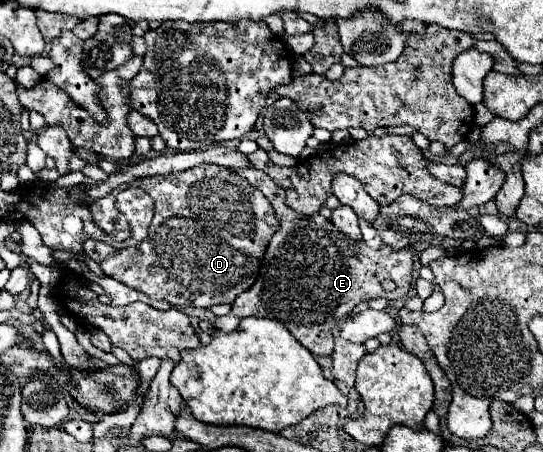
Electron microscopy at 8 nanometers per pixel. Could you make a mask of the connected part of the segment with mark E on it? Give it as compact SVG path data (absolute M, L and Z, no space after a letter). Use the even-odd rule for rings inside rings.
M233 168L233 172L241 174L253 188L265 194L265 198L275 208L281 226L267 246L257 282L235 298L227 316L211 320L215 330L233 332L247 316L271 318L283 322L295 340L309 348L313 356L327 356L333 352L333 326L349 316L349 312L359 302L369 302L377 296L397 300L407 294L413 268L411 248L403 248L399 252L391 250L389 246L371 250L365 242L353 242L345 238L345 234L337 232L333 222L321 214L301 216L285 206L285 192L277 188L277 184L261 170ZM383 280L395 282L395 290L385 290L381 286Z

